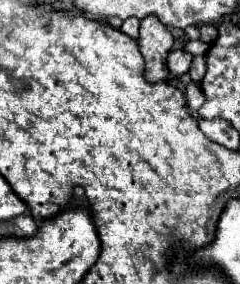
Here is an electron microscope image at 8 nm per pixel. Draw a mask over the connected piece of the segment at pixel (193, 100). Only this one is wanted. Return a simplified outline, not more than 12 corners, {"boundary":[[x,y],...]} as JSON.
{"boundary":[[198,84],[186,86],[186,100],[192,112],[204,104],[204,94]]}

